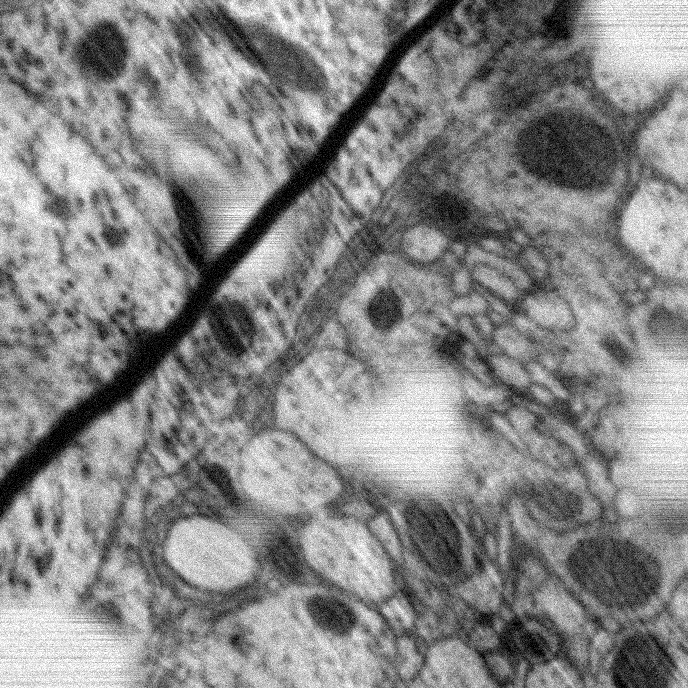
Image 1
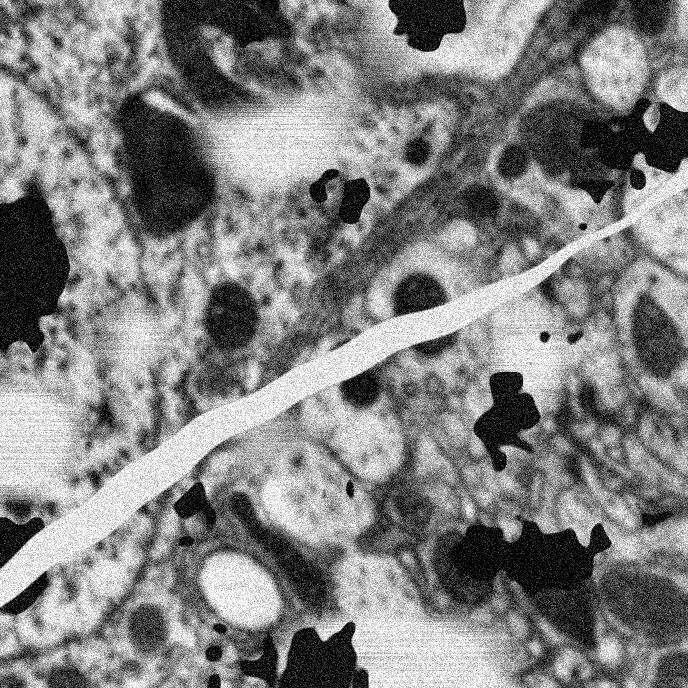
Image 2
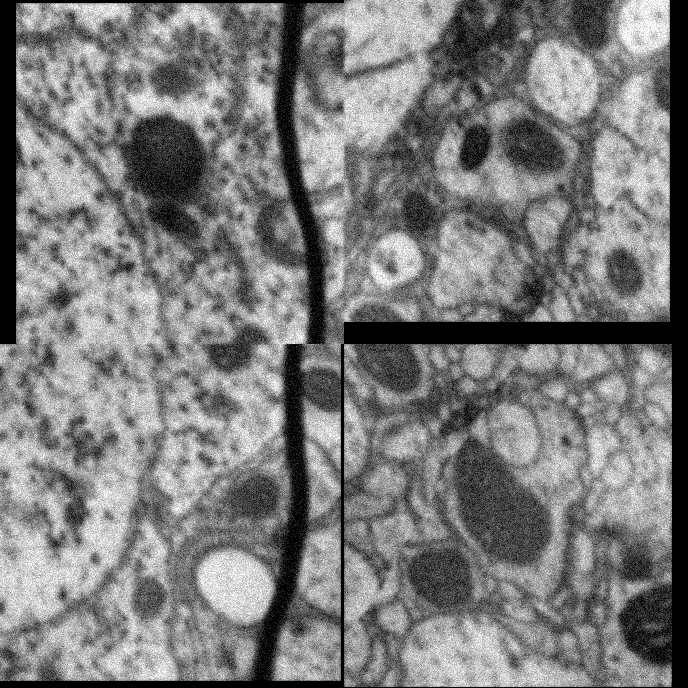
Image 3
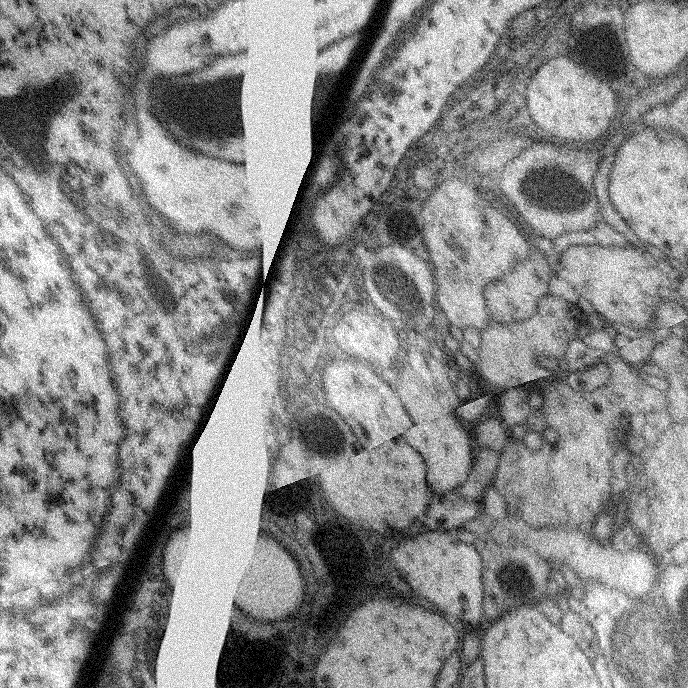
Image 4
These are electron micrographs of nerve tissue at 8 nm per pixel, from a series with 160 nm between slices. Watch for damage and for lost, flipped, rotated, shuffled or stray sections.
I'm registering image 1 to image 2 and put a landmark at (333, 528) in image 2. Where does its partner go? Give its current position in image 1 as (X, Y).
(306, 497)

